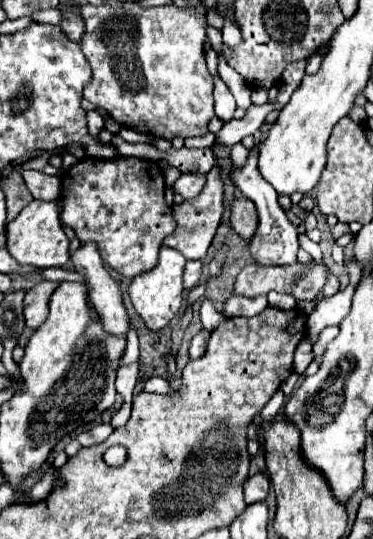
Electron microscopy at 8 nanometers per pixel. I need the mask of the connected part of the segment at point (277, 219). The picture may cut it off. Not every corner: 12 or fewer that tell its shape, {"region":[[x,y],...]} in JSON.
{"region":[[258,150],[232,166],[234,186],[258,208],[250,256],[266,266],[296,262],[298,230],[258,172]]}

